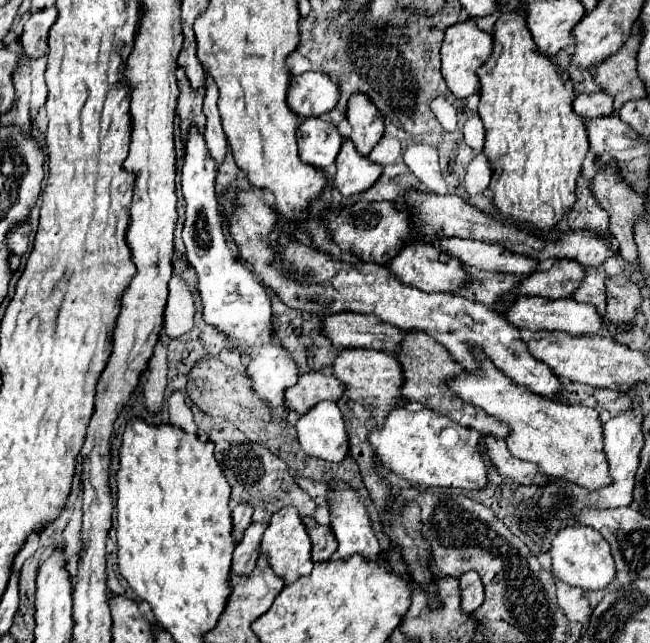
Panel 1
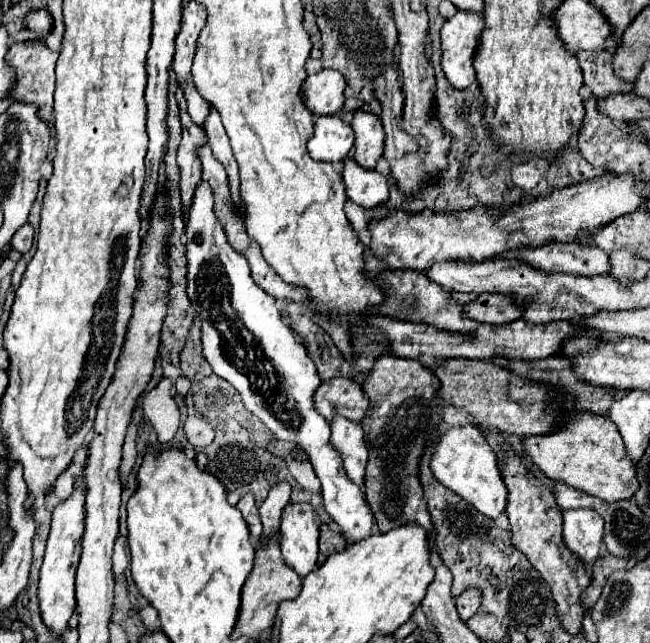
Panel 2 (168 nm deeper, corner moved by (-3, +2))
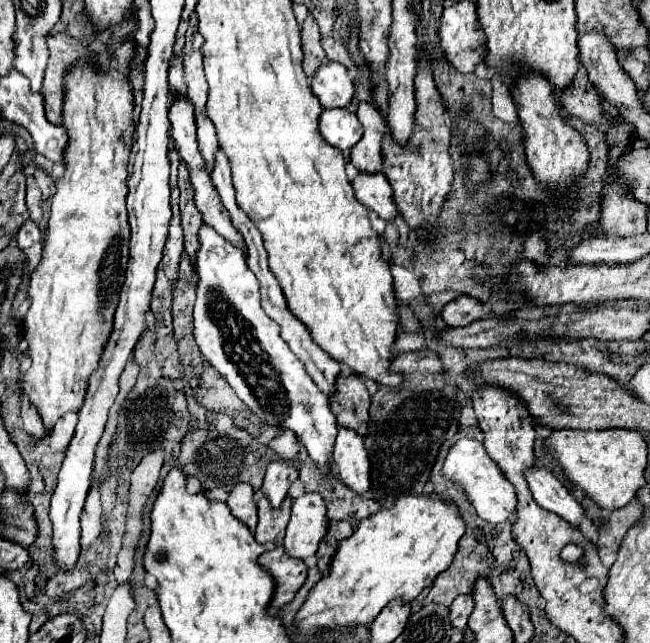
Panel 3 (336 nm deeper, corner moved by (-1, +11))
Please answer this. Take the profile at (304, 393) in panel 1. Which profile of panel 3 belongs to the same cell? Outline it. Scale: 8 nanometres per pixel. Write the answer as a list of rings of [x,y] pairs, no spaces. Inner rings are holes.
[[[356,374],[338,376],[336,396],[330,398],[330,408],[338,420],[338,426],[352,428],[360,436],[366,436],[370,392]]]

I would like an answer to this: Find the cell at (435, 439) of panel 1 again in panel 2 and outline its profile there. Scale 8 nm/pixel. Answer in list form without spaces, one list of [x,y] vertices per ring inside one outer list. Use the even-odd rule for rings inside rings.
[[[462,425],[462,427],[448,427],[432,453],[430,469],[434,477],[460,497],[464,497],[470,505],[474,505],[480,513],[498,519],[498,515],[506,507],[506,495],[508,489],[502,481],[500,469],[498,469],[498,457],[488,445],[484,433],[476,425]]]

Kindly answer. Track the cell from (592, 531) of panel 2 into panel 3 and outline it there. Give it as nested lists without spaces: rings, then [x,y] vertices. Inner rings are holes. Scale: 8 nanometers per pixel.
[[[534,464],[524,476],[526,476],[528,488],[530,488],[536,504],[540,504],[548,512],[558,514],[562,520],[570,522],[572,526],[580,524],[580,520],[584,516],[584,508],[568,492],[568,488],[562,484],[562,480],[558,480],[546,466]]]

